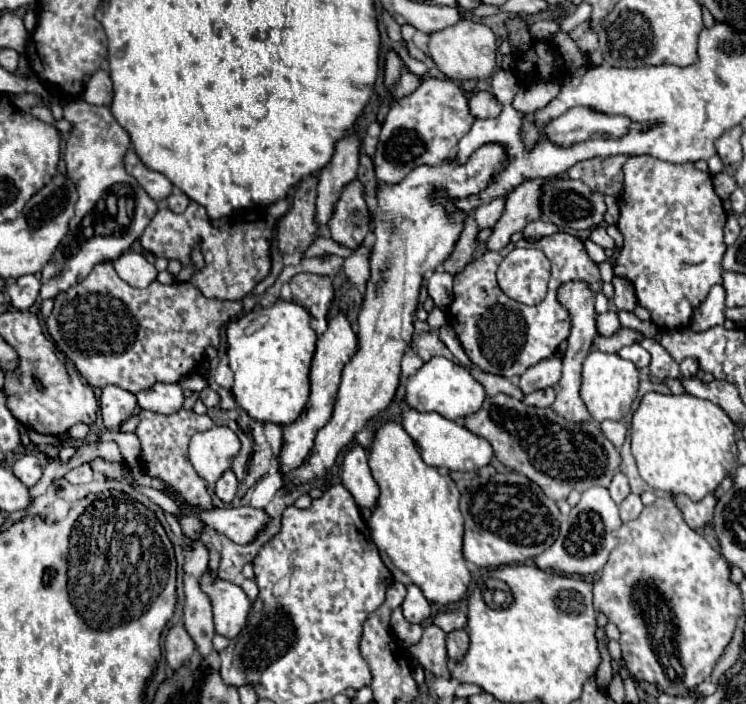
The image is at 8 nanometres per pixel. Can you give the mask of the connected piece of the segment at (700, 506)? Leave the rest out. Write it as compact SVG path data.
M675 494L675 504L681 510L685 522L693 528L705 528L705 526L713 526L713 510L717 504L717 494L707 494L703 500L699 502L691 502L685 494Z

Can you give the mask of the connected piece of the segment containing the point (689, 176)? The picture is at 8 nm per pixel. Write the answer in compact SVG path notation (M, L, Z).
M647 154L629 156L623 166L623 174L625 182L619 196L621 216L617 222L617 228L623 236L623 246L619 252L619 260L613 266L613 274L635 286L639 306L645 306L651 312L651 320L657 328L687 328L695 306L703 302L711 286L723 284L721 260L727 250L727 244L723 242L723 226L727 214L721 206L721 198L713 190L711 176L697 170L693 162L677 166Z

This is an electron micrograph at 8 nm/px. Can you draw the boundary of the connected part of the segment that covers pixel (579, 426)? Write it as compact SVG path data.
M507 394L487 398L479 412L465 418L465 426L491 442L503 466L523 472L553 500L565 500L571 490L609 486L621 464L619 450L605 438L597 422L571 422L551 408L527 406Z

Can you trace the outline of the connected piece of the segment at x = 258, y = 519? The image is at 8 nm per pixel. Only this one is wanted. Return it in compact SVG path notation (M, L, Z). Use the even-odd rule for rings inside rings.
M249 506L243 508L197 508L201 522L207 528L213 528L219 534L225 534L237 544L247 544L267 522L267 514L263 510L255 510Z

